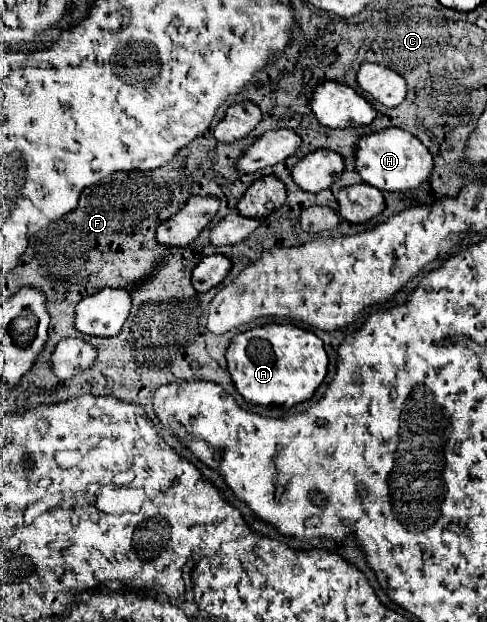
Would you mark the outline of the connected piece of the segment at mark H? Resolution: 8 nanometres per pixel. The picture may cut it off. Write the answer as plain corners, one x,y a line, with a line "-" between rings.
384,129
360,139
356,149
356,169
368,185
380,191
404,191
424,185
424,181
430,179
434,161
432,153
414,135
402,129

